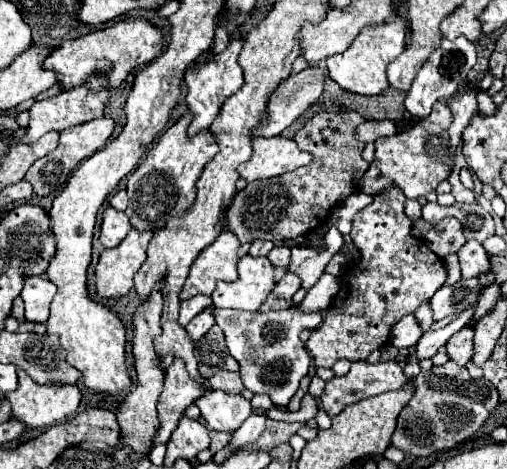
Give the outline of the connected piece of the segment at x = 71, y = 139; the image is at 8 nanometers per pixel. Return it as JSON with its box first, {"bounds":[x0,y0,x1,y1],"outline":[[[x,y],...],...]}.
{"bounds":[25,117,113,197],"outline":[[[99,117],[99,119],[93,119],[89,123],[83,123],[83,125],[77,125],[77,127],[71,127],[69,131],[63,131],[59,135],[59,145],[53,153],[41,157],[39,161],[35,161],[31,165],[31,169],[27,171],[25,175],[25,181],[29,181],[33,185],[33,191],[39,195],[39,197],[45,197],[45,195],[51,195],[51,193],[57,193],[61,191],[65,185],[67,185],[67,179],[71,175],[73,169],[77,169],[77,165],[81,161],[85,161],[87,157],[91,157],[95,151],[99,151],[101,147],[107,145],[111,133],[113,133],[113,119],[109,117]]]}

